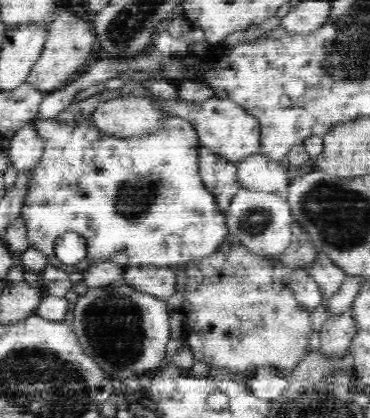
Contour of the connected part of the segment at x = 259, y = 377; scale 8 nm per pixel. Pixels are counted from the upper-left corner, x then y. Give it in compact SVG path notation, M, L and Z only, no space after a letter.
M267 365L259 367L254 374L246 375L247 388L253 396L264 400L275 400L287 389L287 378Z

